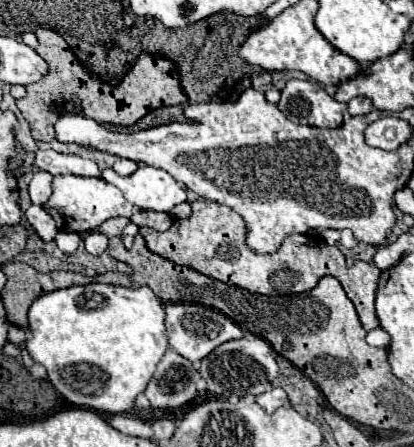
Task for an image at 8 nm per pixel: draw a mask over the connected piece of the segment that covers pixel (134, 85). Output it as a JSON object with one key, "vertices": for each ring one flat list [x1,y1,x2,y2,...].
{"vertices":[[39,27,37,39,39,39,39,47,35,51,49,63,49,73,41,81,27,85,25,87,27,95,23,97,23,105,17,105,23,117,27,119,27,123,31,125,31,133,35,141,55,141,53,125,61,115,75,113,75,105,73,105,75,97,81,101,81,107,87,117,99,123,113,123,123,127,133,125,135,121,139,121,143,115,147,115,157,107,181,105,187,101,179,83,179,73,175,65,165,57,145,53,139,57,139,61,131,67,131,71,123,77,121,83,109,85,103,83,97,75,85,71,79,59,65,43,65,39,55,31]]}

